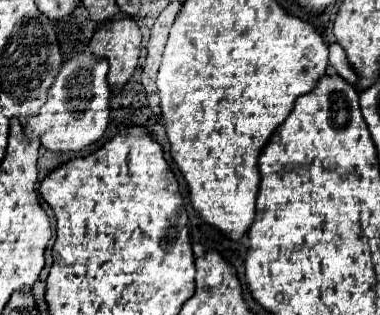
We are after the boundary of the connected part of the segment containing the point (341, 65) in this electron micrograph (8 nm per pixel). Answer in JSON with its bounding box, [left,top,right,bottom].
[329,43,357,85]

